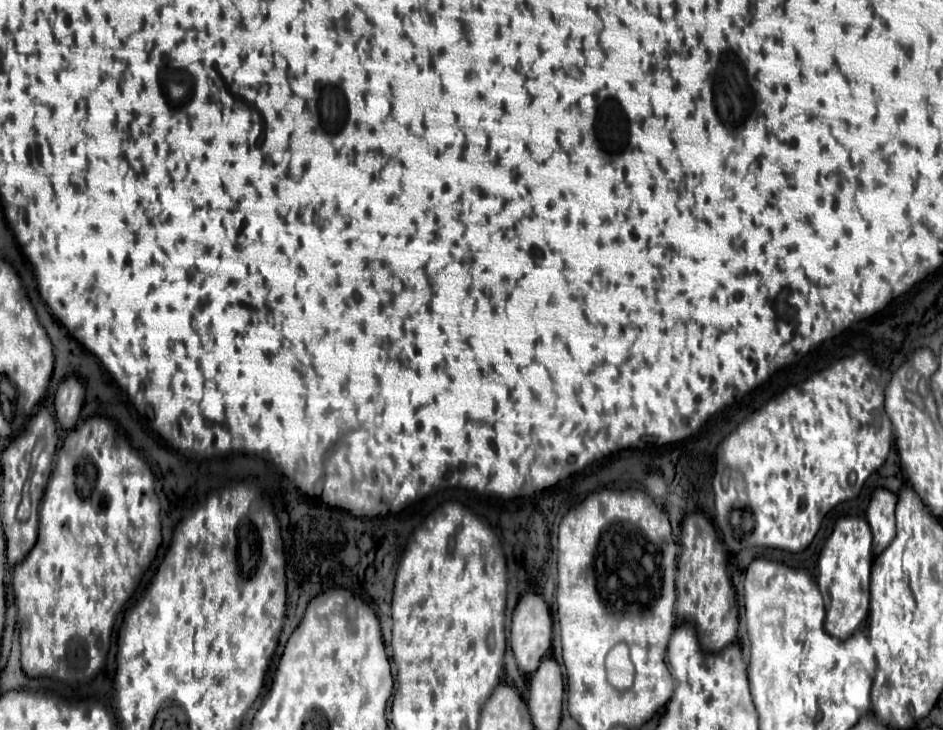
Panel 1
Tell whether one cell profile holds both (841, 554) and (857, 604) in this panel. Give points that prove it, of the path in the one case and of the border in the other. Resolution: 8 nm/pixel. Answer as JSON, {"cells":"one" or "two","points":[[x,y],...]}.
{"cells":"one","points":[[845,579]]}

